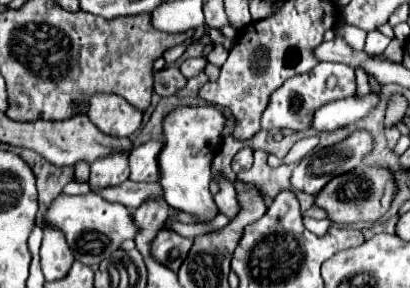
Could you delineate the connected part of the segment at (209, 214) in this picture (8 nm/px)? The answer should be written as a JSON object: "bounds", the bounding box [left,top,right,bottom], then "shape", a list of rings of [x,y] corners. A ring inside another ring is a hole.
{"bounds":[159,104,225,224],"shape":[[[211,104],[199,108],[191,106],[177,108],[163,122],[165,146],[159,154],[159,168],[163,168],[163,176],[159,182],[163,184],[165,190],[165,202],[171,208],[193,214],[201,224],[211,222],[219,214],[219,208],[209,190],[209,182],[211,182],[211,160],[217,144],[221,142],[223,126],[225,116],[219,112],[219,108]]]}

